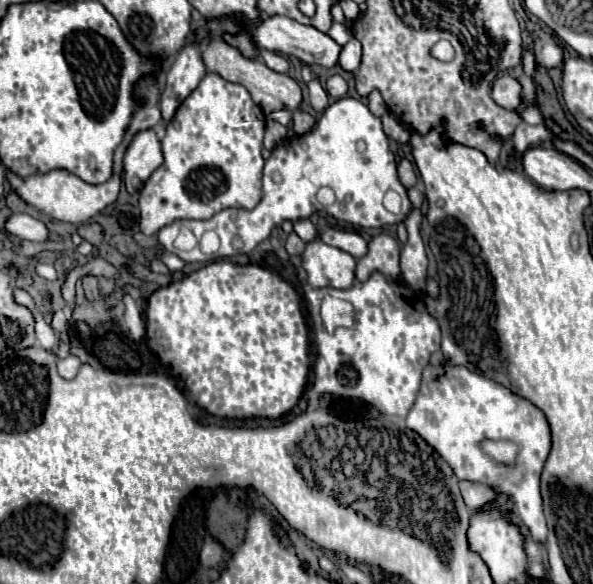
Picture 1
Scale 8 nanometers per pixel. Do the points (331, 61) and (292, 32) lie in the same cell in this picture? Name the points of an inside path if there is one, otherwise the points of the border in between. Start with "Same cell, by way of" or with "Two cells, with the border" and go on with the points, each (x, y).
Same cell, by way of (333, 49)

